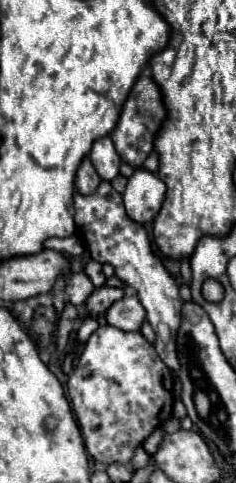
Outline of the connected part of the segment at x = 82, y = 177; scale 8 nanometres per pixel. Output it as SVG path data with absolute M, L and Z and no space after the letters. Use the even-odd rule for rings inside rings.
M84 157L78 171L76 171L76 189L82 193L82 195L90 195L96 191L96 187L100 185L100 175L94 171L92 163L90 163L90 157Z

